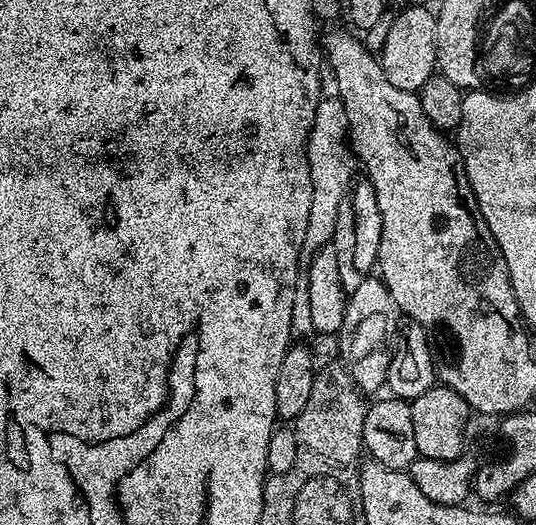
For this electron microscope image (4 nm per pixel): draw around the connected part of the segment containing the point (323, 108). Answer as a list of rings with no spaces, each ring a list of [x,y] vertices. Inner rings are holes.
[[[337,97],[319,99],[314,124],[310,130],[310,139],[306,143],[308,169],[312,173],[312,213],[308,213],[305,246],[307,252],[313,253],[333,240],[340,205],[347,202],[352,184],[355,182],[356,163],[348,142],[349,133],[348,113],[344,113],[344,105],[339,99]]]

